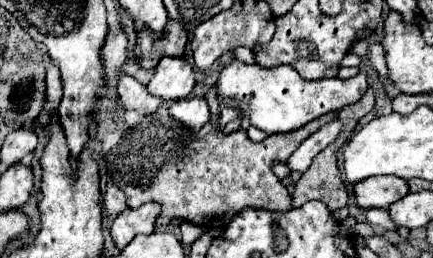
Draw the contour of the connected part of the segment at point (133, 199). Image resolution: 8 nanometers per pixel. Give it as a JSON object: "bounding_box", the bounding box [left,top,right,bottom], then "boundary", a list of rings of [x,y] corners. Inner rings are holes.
{"bounding_box":[104,105,334,229],"boundary":[[[166,105],[156,113],[146,115],[136,127],[126,129],[120,143],[112,147],[104,159],[108,177],[126,193],[128,207],[140,207],[142,203],[154,201],[162,207],[162,225],[168,225],[172,219],[186,219],[196,225],[218,229],[224,229],[244,207],[288,211],[292,207],[290,193],[274,175],[272,165],[286,163],[304,139],[320,125],[334,119],[334,113],[322,115],[296,131],[268,135],[260,143],[250,141],[244,129],[224,133],[218,119],[220,115],[210,119],[200,131],[190,131],[168,115]],[[144,121],[148,121],[148,145],[144,143]]]}

